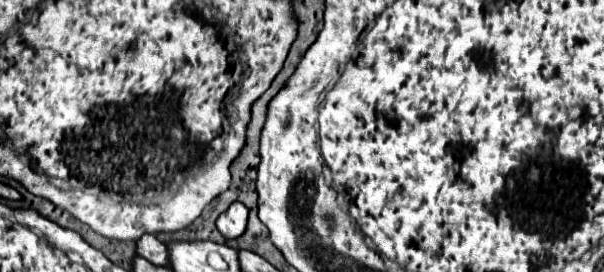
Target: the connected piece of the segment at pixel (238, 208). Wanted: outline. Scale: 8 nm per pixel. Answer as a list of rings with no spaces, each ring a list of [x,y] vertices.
[[[232,202],[230,208],[218,216],[216,226],[224,238],[238,238],[246,230],[248,208],[242,202]]]

